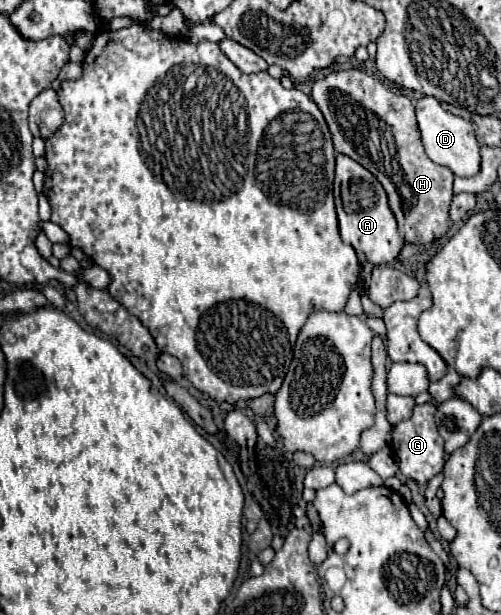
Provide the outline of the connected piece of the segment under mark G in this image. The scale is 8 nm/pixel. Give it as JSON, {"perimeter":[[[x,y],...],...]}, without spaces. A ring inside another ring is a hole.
{"perimeter":[[[427,402],[423,406],[415,406],[411,418],[403,420],[401,424],[397,424],[393,428],[393,440],[391,440],[391,448],[393,454],[397,454],[397,464],[399,470],[405,478],[415,480],[419,484],[429,482],[431,478],[435,478],[445,464],[445,448],[443,448],[443,440],[437,432],[437,426],[433,424],[433,412],[435,412],[435,404]]]}

